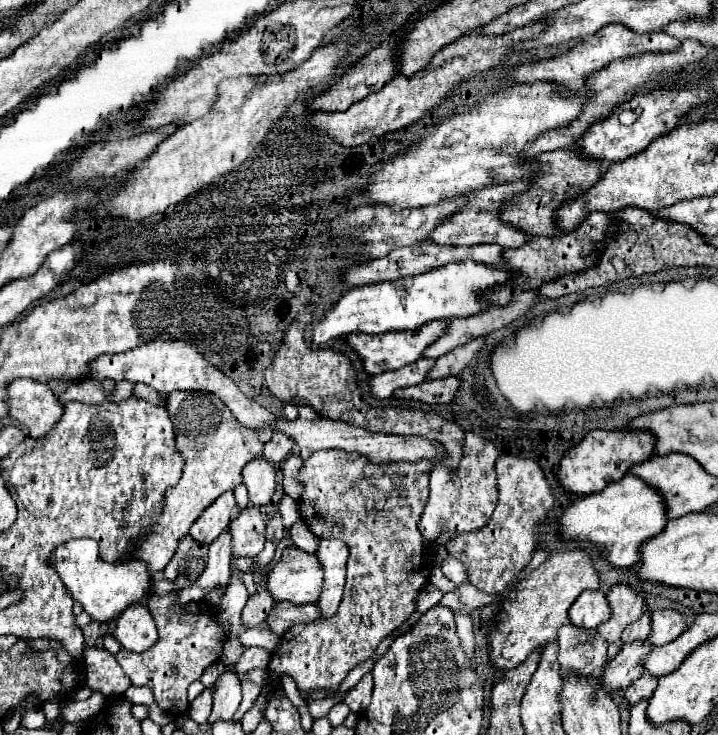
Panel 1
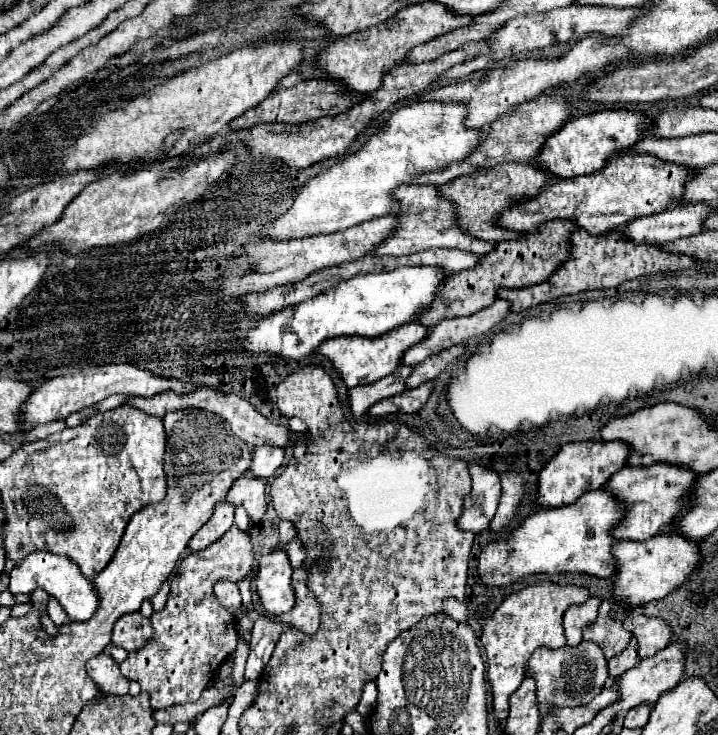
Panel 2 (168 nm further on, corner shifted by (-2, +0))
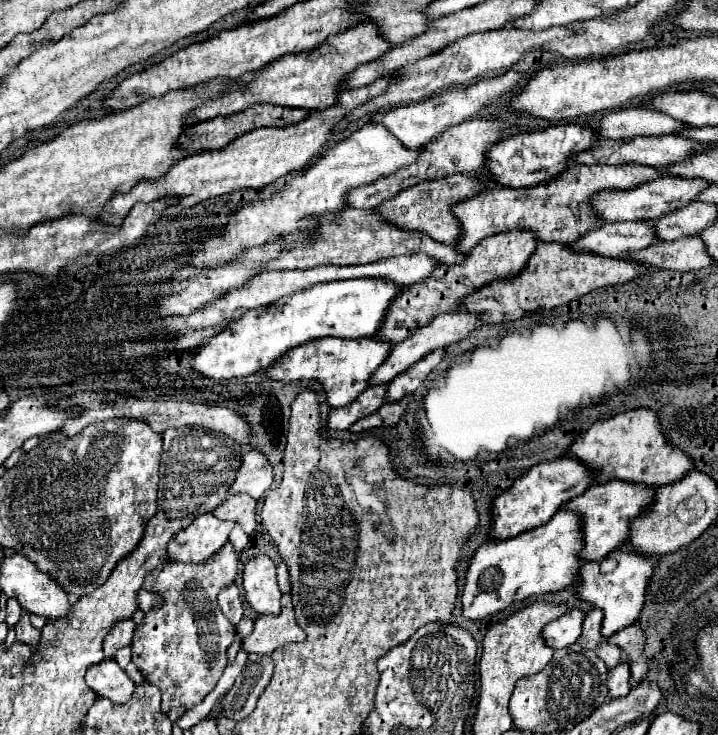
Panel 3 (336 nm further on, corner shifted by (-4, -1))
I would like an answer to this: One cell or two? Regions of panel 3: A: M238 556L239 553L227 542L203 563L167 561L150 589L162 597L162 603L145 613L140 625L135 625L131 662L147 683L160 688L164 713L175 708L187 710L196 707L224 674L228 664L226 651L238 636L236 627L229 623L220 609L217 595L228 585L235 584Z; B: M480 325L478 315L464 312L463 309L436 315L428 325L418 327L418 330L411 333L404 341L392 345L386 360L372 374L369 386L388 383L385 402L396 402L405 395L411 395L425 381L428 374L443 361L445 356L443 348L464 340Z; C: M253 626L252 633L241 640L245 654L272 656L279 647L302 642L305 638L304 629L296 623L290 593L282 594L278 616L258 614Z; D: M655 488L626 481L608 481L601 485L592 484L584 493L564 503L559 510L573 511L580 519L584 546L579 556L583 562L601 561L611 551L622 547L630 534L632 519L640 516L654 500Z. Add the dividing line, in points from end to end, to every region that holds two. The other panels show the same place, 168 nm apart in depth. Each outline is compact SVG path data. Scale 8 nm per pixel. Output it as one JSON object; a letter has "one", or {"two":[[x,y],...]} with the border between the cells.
{"A":"one","B":{"two":[[442,349],[436,348],[428,352],[405,370],[398,373],[388,383]]},"C":"one","D":"one"}

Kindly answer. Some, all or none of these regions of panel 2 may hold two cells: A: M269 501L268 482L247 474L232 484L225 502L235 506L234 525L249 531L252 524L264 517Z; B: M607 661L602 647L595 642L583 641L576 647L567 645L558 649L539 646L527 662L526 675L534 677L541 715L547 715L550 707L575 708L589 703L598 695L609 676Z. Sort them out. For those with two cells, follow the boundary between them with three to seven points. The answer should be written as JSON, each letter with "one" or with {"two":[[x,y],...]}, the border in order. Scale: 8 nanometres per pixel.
{"A":{"two":[[235,507],[240,505],[252,523]]},"B":"one"}

